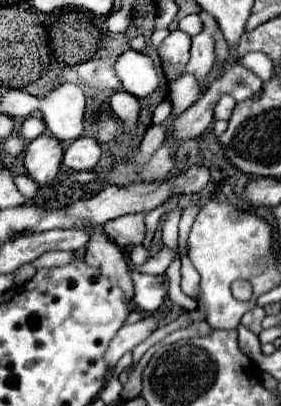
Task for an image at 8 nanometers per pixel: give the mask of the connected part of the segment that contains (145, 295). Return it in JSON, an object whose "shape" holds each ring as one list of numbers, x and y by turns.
{"shape":[[134,271,132,281,134,281,134,303,146,313,158,311,166,299,166,277]]}

